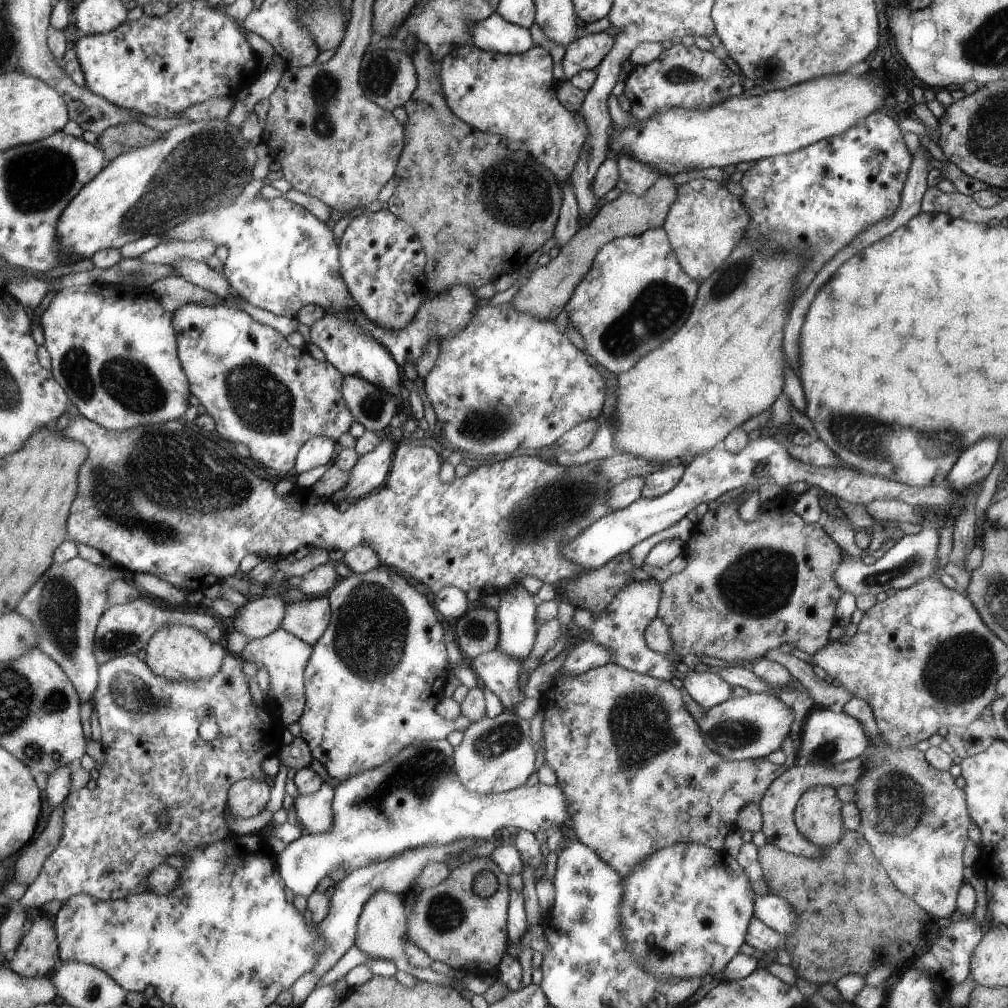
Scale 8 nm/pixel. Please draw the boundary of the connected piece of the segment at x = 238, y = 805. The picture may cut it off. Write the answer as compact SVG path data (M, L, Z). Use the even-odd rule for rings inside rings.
M242 779L228 792L229 816L250 818L260 814L270 800L271 785L252 779Z

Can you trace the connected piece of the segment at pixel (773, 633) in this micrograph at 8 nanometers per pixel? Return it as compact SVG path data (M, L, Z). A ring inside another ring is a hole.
M784 490L761 504L759 517L754 522L741 519L738 507L744 499L734 499L719 509L709 509L695 524L690 539L684 542L687 566L661 584L658 609L658 616L668 626L674 650L680 657L695 654L726 662L752 662L781 644L793 644L811 655L828 644L830 629L836 626L836 605L842 596L835 571L841 566L844 550L818 523L807 524L794 512L795 498L792 492Z

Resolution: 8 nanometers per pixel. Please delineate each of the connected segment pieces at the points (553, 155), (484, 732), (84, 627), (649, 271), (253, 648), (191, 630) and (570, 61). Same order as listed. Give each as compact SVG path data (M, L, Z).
M472 44L453 50L440 62L440 80L450 110L470 126L491 135L502 135L510 142L520 140L522 148L554 173L562 188L572 178L579 154L589 140L589 126L579 111L567 110L558 101L558 88L552 79L552 55L543 46L533 46L521 55L485 51Z
M503 711L498 716L484 717L466 729L463 740L455 746L453 759L455 773L469 790L481 795L496 794L515 789L536 772L536 749L530 738L531 720Z
M76 557L74 560L62 564L55 562L49 572L33 586L33 589L17 608L18 611L26 615L26 618L32 619L37 624L37 629L41 634L39 648L52 656L56 662L59 662L66 669L77 686L82 700L89 702L94 702L94 696L101 683L102 664L97 657L97 632L102 617L107 613L109 586L118 579L131 579L131 574L125 569L103 568L81 557Z
M658 227L604 246L565 309L596 362L619 375L676 334L690 316L699 288L677 258L668 232Z
M282 628L276 629L268 636L248 640L247 645L239 655L243 661L254 663L259 669L265 668L269 674L269 688L274 692L278 702L281 722L289 727L300 720L306 705L305 670L313 654L313 646L304 642Z
M168 625L154 633L152 640L145 646L146 664L157 674L171 681L189 681L214 676L223 665L222 656L226 654L220 644L210 640L206 632L202 632L193 626Z
M605 31L590 33L574 40L565 49L562 68L565 72L564 80L583 70L596 69L600 61L610 52L615 38Z

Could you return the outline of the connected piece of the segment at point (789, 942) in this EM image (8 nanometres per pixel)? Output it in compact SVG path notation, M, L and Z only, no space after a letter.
M860 830L845 831L836 846L821 849L825 857L818 860L787 853L768 842L759 848L759 861L770 893L786 898L799 914L797 930L784 937L784 949L790 951L791 967L798 978L820 985L837 982L852 973L866 976L875 968L874 962L887 962L892 966L904 964L918 946L928 914L918 910L918 902L895 886Z

